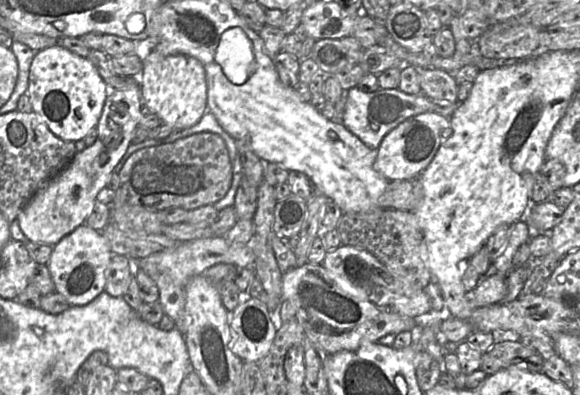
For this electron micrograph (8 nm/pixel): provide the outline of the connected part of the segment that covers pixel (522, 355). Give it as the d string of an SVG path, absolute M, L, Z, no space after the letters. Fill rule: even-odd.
M501 341L494 343L482 354L480 369L487 375L510 366L540 373L544 361L538 352L526 347L520 341Z

